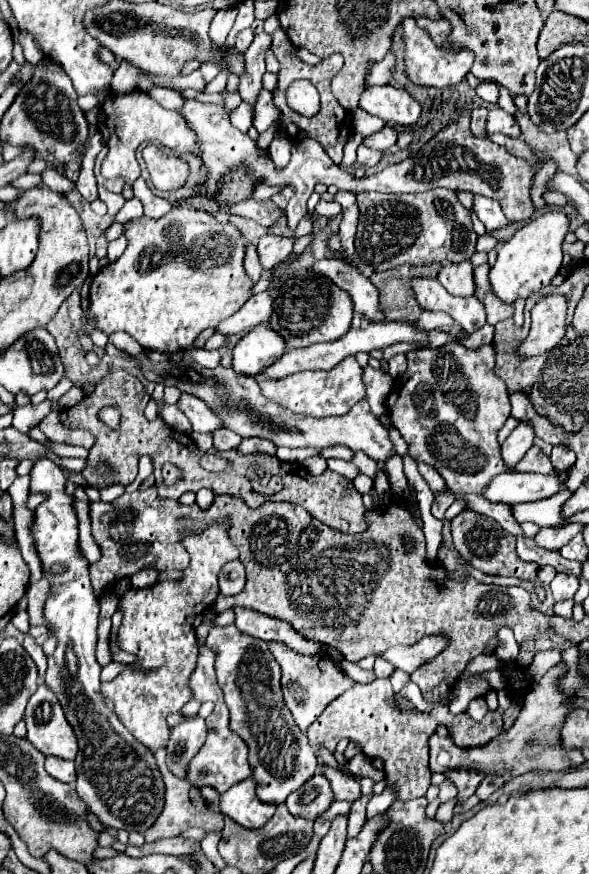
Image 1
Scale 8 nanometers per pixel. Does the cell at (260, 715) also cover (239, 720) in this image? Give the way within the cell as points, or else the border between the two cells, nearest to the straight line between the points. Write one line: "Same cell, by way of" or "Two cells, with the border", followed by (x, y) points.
Same cell, by way of (249, 718)

